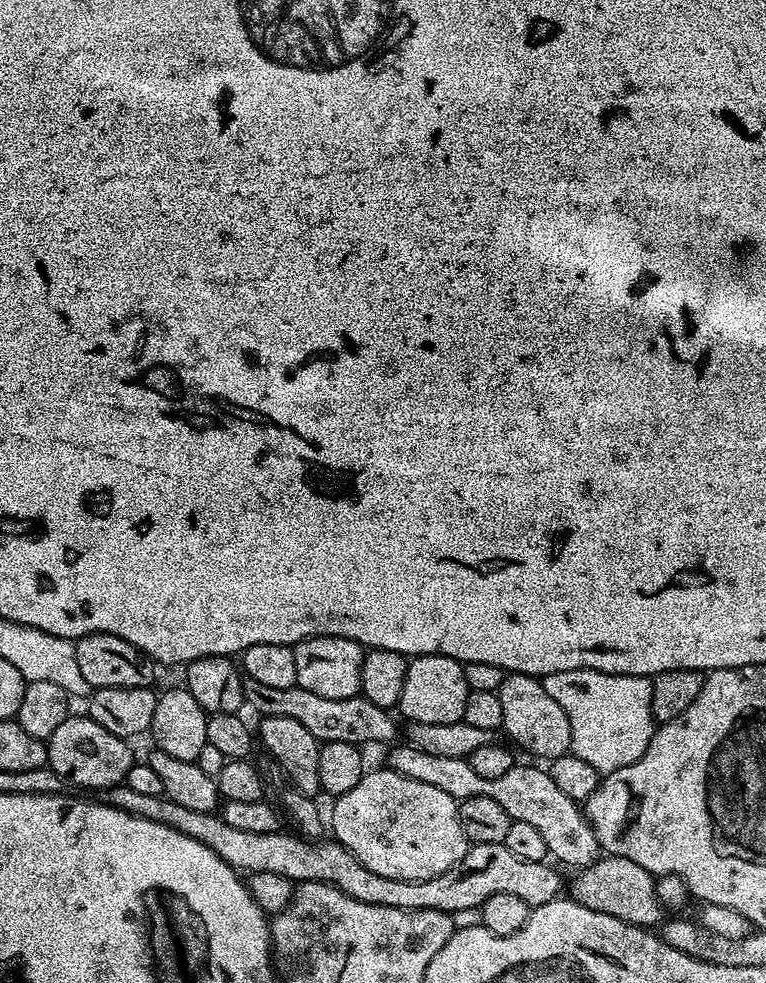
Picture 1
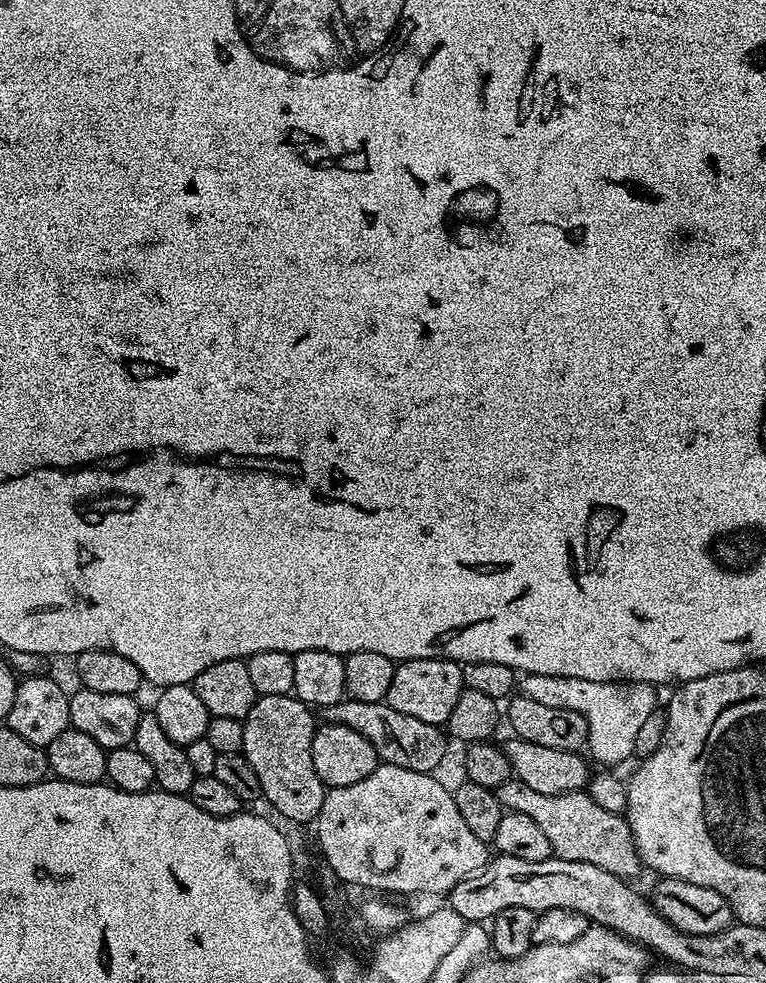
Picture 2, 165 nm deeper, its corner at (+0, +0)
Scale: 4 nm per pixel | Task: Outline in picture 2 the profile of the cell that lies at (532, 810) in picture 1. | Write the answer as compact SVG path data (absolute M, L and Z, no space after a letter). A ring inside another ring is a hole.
M515 778L502 782L502 786L498 786L494 791L498 802L505 810L526 814L526 818L531 818L546 833L546 838L550 838L550 846L555 859L590 862L590 866L598 866L598 870L606 870L606 874L614 874L621 878L633 878L632 876L642 872L640 855L634 846L634 838L627 819L621 814L610 814L610 810L602 810L602 806L598 806L598 802L594 802L594 798L590 798L587 791L538 794L538 790L526 786L526 782Z

